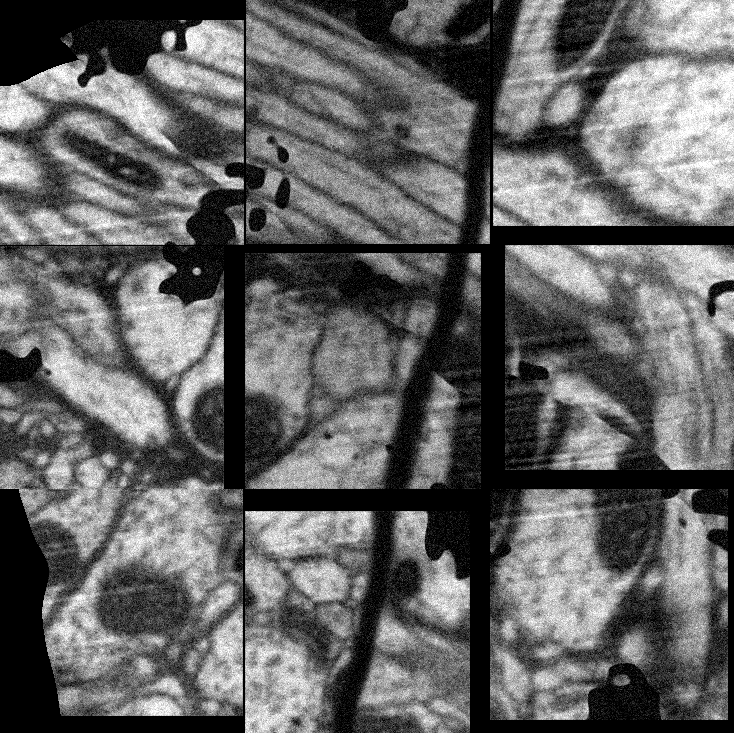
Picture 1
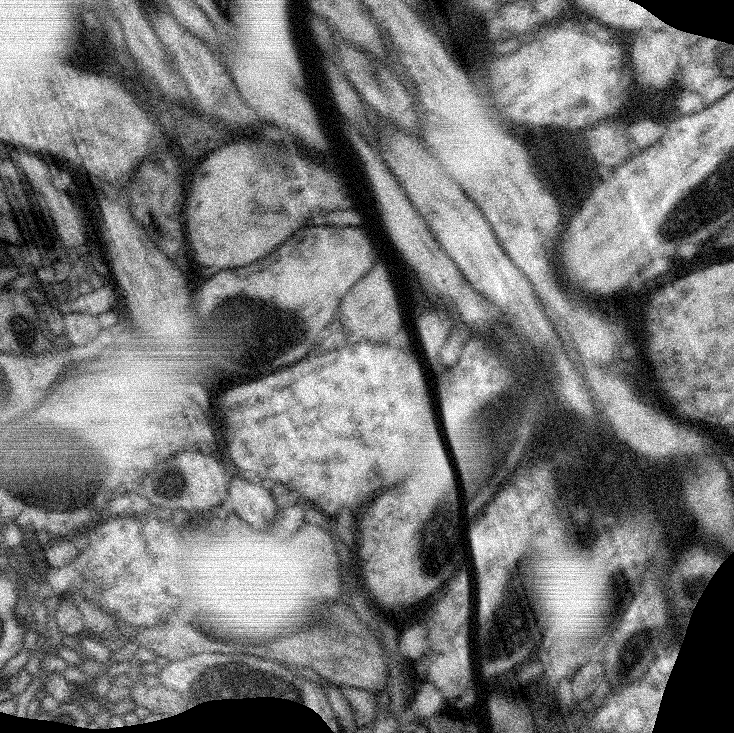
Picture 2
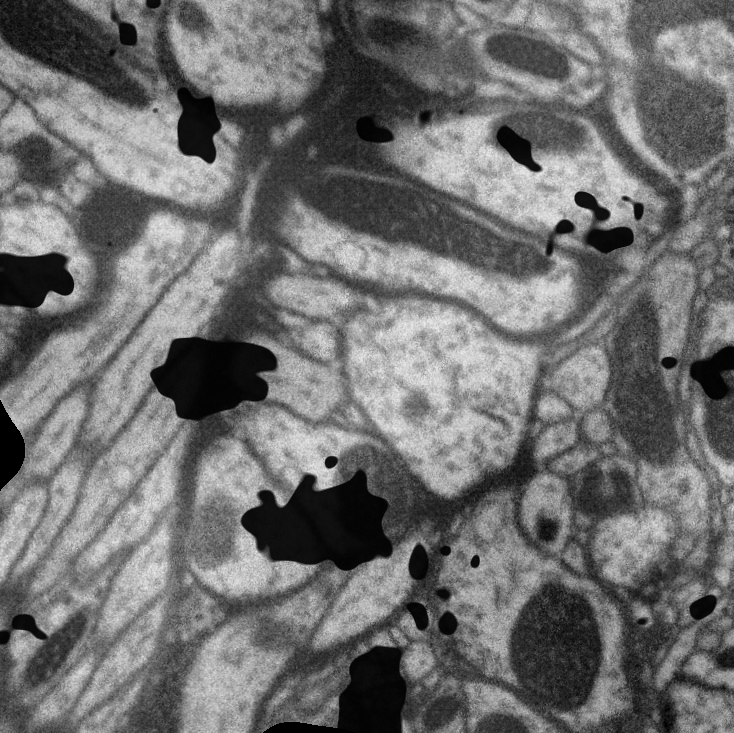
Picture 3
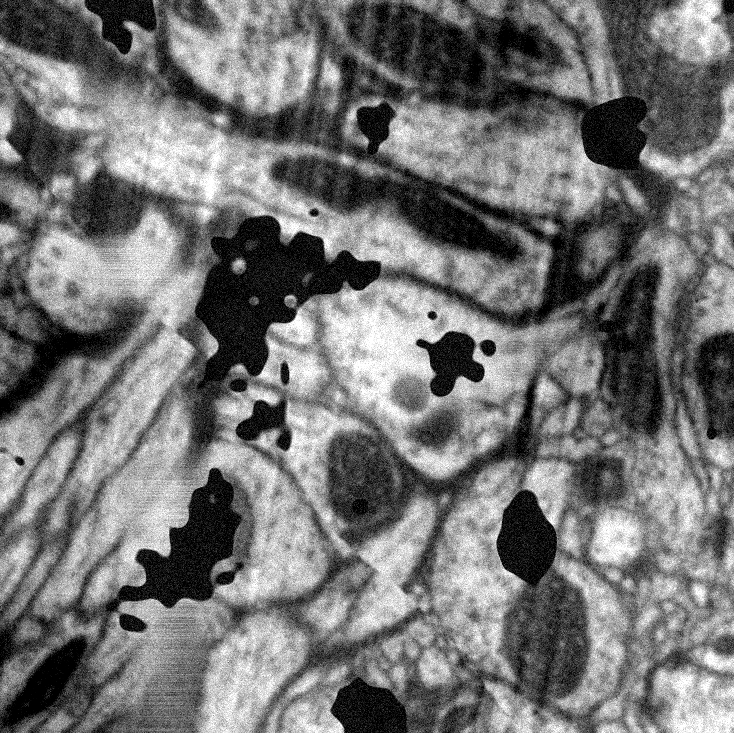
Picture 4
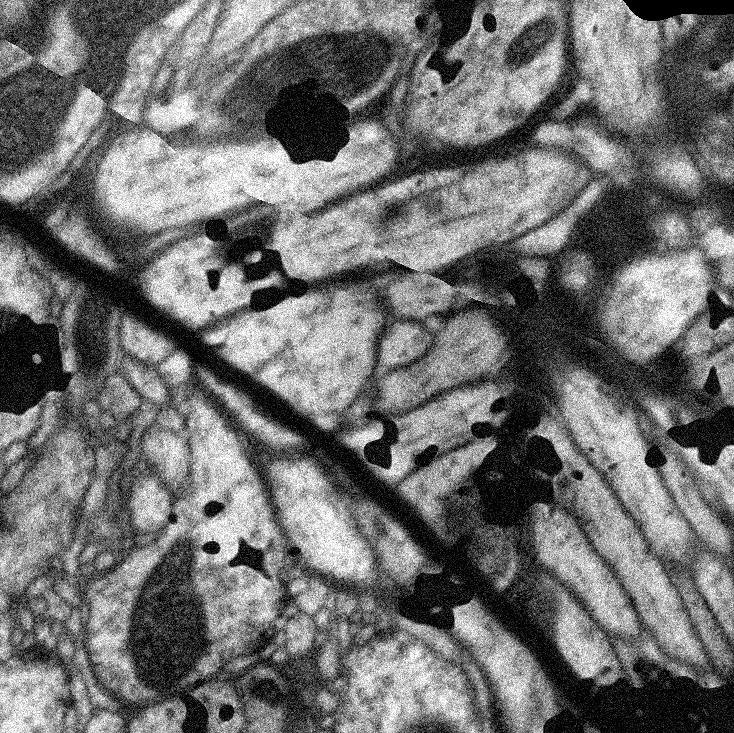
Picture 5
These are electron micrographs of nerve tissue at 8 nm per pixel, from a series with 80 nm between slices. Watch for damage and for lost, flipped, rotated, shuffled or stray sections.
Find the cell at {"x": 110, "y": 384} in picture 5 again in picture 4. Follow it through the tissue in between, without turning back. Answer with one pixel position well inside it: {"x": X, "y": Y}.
{"x": 598, "y": 416}

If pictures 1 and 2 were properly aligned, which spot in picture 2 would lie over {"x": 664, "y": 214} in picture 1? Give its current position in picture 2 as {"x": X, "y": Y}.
{"x": 704, "y": 408}

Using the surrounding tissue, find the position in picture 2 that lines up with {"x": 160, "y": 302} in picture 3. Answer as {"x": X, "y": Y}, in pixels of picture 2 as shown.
{"x": 460, "y": 191}

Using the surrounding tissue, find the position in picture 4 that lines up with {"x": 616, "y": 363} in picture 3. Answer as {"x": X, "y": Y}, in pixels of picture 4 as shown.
{"x": 607, "y": 353}

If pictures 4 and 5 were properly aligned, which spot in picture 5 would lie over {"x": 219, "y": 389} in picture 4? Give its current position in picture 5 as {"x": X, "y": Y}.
{"x": 490, "y": 390}

